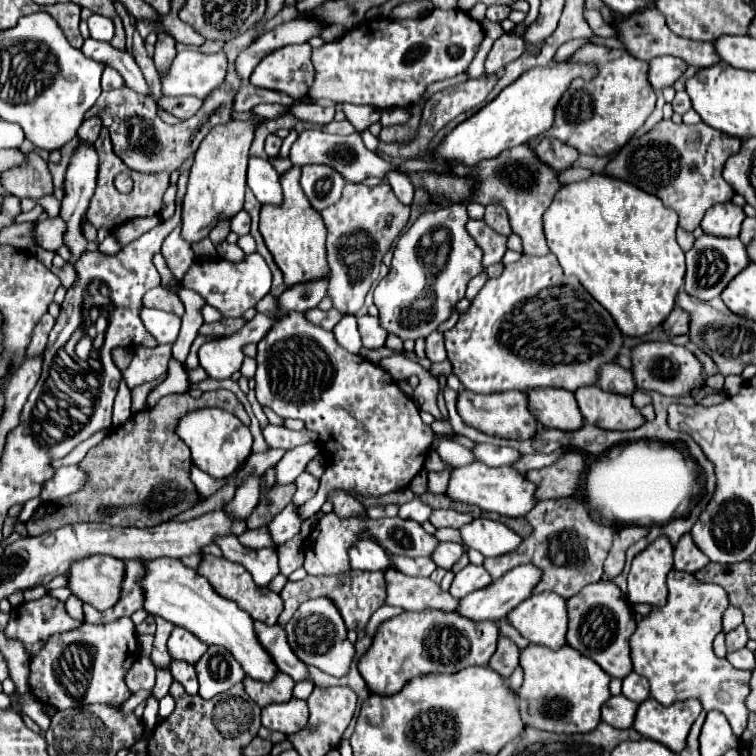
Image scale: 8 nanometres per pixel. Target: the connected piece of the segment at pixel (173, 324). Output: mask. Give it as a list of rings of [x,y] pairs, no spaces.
[[[144,308],[140,312],[142,324],[146,326],[146,330],[158,340],[158,344],[174,344],[180,332],[180,318],[164,312],[164,310],[152,310],[152,308]]]

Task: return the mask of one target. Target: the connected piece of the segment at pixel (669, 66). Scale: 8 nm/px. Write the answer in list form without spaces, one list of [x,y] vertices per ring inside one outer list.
[[[660,56],[650,62],[648,68],[648,82],[652,88],[662,90],[666,86],[672,86],[686,70],[686,64],[674,56]]]

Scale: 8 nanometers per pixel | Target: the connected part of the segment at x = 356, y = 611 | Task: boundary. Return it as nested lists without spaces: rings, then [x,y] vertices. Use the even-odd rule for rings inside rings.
[[[350,570],[346,574],[338,574],[338,576],[306,576],[300,582],[288,582],[282,592],[280,592],[282,600],[284,600],[284,612],[280,614],[280,626],[284,626],[292,614],[296,612],[296,608],[316,596],[328,596],[334,600],[334,604],[338,606],[348,630],[356,630],[362,632],[370,620],[370,616],[384,606],[386,600],[386,582],[384,582],[384,574],[382,572],[362,572],[362,570]]]

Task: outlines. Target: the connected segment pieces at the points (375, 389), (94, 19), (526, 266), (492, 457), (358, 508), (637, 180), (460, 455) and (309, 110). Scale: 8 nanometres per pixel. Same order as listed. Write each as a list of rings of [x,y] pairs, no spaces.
[[[270,292],[256,304],[256,312],[266,312],[270,316],[280,314],[274,328],[270,328],[270,332],[258,342],[258,370],[254,376],[256,398],[262,406],[272,408],[280,418],[298,418],[308,430],[320,434],[320,450],[328,460],[326,472],[320,480],[320,490],[328,494],[342,488],[364,496],[382,496],[406,488],[422,470],[424,458],[434,440],[434,432],[422,422],[414,400],[398,390],[394,378],[386,370],[344,350],[336,342],[334,332],[310,324],[304,312],[280,312],[278,302]]]
[[[92,14],[88,18],[88,28],[90,28],[90,36],[94,40],[102,40],[102,42],[110,42],[114,38],[114,24],[110,18],[100,16],[100,14]]]
[[[522,254],[518,262],[508,264],[498,278],[490,278],[476,294],[470,310],[460,316],[452,330],[446,332],[446,350],[462,386],[478,394],[526,390],[536,386],[574,392],[576,388],[596,384],[598,368],[616,362],[622,340],[624,336],[608,310],[598,304],[574,276],[564,276],[554,254]]]
[[[476,444],[472,450],[476,458],[488,466],[502,466],[502,464],[514,464],[520,460],[520,452],[514,448],[500,448],[492,444]]]
[[[334,492],[334,496],[330,496],[328,500],[333,503],[333,511],[339,518],[368,518],[366,508],[346,492]]]
[[[672,120],[658,122],[650,132],[632,138],[604,168],[604,174],[620,178],[648,194],[658,196],[664,206],[676,210],[680,226],[692,232],[700,226],[704,212],[718,202],[728,202],[734,196],[732,186],[722,178],[724,162],[742,146],[736,136],[726,136],[704,122],[696,126],[674,124]]]
[[[442,438],[442,440],[438,440],[436,444],[434,444],[434,450],[440,454],[440,458],[448,464],[448,466],[452,466],[452,468],[458,468],[458,466],[462,466],[462,464],[474,464],[474,462],[478,462],[478,460],[474,460],[474,454],[468,450],[468,448],[464,448],[462,444],[458,444],[458,442],[454,442],[454,440],[448,440],[448,438]]]
[[[294,104],[290,108],[290,114],[298,120],[312,122],[318,126],[324,126],[332,122],[334,118],[334,106],[320,106],[320,104]]]

